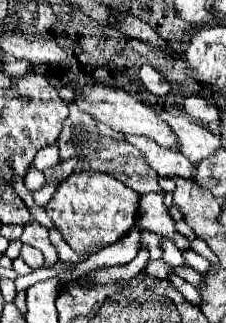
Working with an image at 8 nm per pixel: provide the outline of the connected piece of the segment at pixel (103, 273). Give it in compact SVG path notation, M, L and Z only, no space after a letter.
M141 249L137 253L137 257L127 263L127 265L115 265L115 267L99 267L91 273L87 273L83 279L97 285L97 283L119 283L119 281L127 281L135 275L139 275L143 271L143 267L147 265L149 261L149 251L147 249Z

